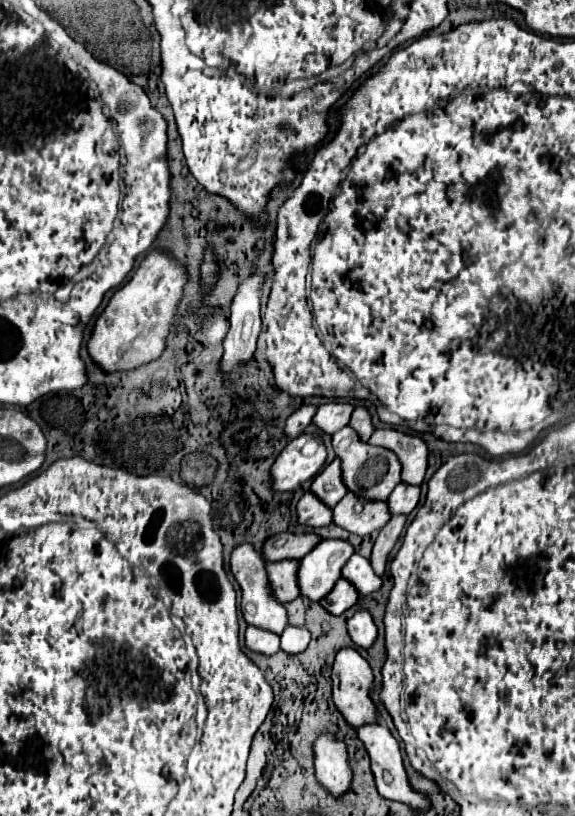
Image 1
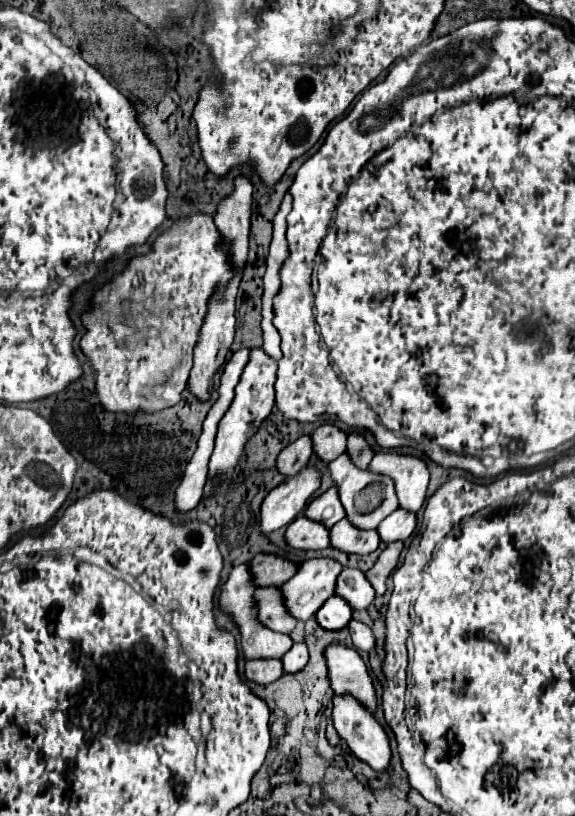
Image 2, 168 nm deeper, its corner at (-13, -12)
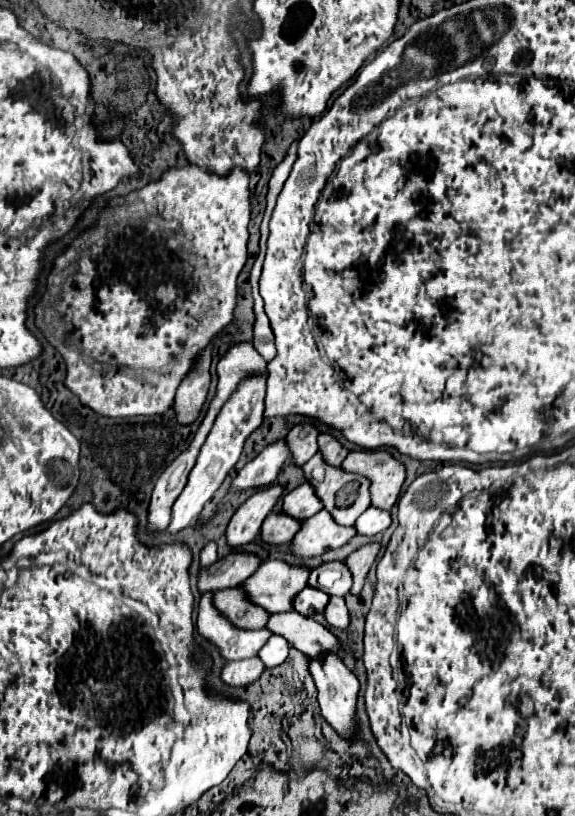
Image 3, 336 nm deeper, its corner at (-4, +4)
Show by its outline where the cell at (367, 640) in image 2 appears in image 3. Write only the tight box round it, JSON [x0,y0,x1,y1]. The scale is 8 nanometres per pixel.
[325,596,349,630]

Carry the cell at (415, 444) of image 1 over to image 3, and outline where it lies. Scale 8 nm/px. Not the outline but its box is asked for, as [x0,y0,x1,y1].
[341,450,407,510]

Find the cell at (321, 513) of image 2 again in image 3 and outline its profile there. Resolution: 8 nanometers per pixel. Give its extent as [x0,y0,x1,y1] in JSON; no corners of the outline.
[283,482,323,520]

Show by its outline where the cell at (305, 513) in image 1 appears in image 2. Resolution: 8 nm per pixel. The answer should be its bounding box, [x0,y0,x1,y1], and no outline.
[284,516,328,550]

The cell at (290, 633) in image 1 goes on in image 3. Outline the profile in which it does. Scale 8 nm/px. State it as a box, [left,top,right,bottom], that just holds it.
[259,636,289,668]

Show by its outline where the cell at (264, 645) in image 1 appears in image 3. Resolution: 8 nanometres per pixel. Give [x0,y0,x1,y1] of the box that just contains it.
[223,656,265,686]

